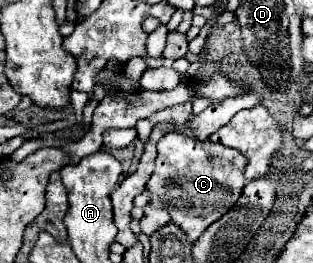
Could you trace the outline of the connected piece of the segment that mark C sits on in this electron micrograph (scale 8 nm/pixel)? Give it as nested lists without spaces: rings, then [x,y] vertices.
[[[170,132],[158,142],[158,156],[154,172],[146,184],[150,192],[150,204],[154,208],[166,210],[172,222],[186,232],[190,242],[196,242],[198,236],[228,208],[240,198],[242,188],[246,186],[244,178],[244,156],[234,148],[224,148],[216,142],[202,142],[178,132]]]

